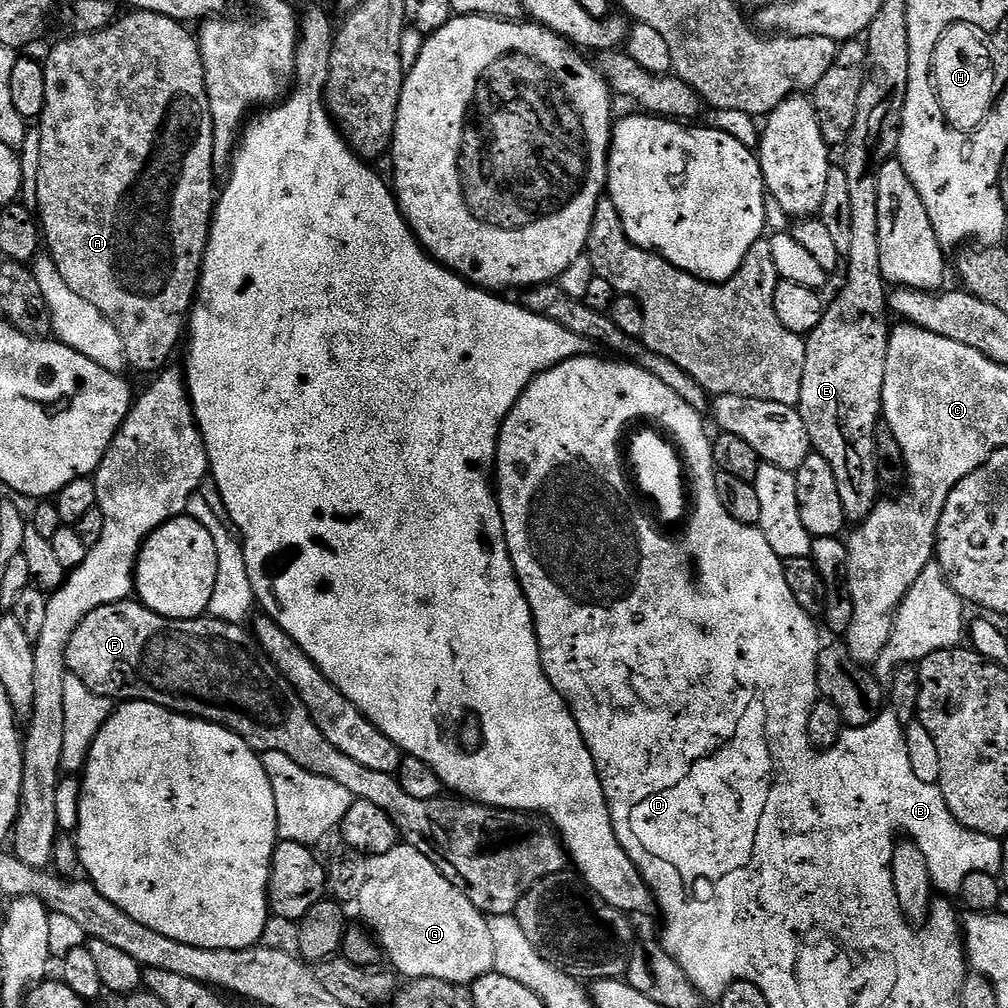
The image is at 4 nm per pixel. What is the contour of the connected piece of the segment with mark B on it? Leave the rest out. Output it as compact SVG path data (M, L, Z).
M910 762L904 784L884 784L884 820L888 820L888 859L893 860L900 833L908 835L905 837L925 855L932 885L943 895L959 895L962 880L969 874L988 873L997 877L1001 873L1002 854L1006 851L1003 843L995 836L962 827L946 806L939 785L919 781Z

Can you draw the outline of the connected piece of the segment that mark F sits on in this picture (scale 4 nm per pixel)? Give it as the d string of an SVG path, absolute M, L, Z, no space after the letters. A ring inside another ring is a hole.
M129 598L127 600L119 600L113 604L107 604L106 606L98 606L98 610L91 612L78 626L78 630L74 630L66 650L66 658L68 659L69 673L82 678L82 682L86 682L86 686L90 686L90 690L94 694L102 694L107 700L113 702L145 700L151 704L169 708L172 712L180 712L184 716L195 716L198 720L209 720L212 724L223 724L224 727L243 738L258 754L266 752L286 754L286 758L290 758L290 762L298 762L298 766L302 766L302 770L306 770L310 774L318 774L322 778L330 778L330 782L338 782L338 786L343 786L345 790L350 790L353 798L365 800L366 802L374 802L374 806L378 806L378 810L386 810L386 814L390 814L394 826L400 832L403 843L414 846L414 850L426 854L426 858L430 858L430 862L434 862L434 866L438 866L440 873L454 887L462 890L462 894L466 894L466 898L470 898L470 902L474 902L474 906L478 911L483 912L487 917L513 915L518 902L528 893L529 888L534 887L539 880L546 878L550 874L558 874L565 871L566 853L560 834L543 815L531 812L511 812L508 808L491 808L488 804L478 804L463 798L448 798L452 800L444 800L445 798L437 798L435 800L414 798L411 794L406 794L406 790L402 790L402 786L397 782L395 775L382 774L382 770L370 770L366 766L361 766L359 762L354 762L354 758L346 758L346 754L342 754L342 750L337 750L335 746L330 746L330 742L326 742L322 730L318 730L318 726L314 726L314 718L310 718L306 706L300 701L298 694L290 686L290 682L272 665L271 660L261 653L255 636L252 635L247 627L231 624L230 621L214 620L211 618L168 620L164 616L154 614L154 610L150 610L144 604Z

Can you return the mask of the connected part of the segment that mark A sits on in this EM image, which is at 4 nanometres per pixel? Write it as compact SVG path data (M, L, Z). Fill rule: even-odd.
M139 10L129 11L129 16L121 15L112 21L107 28L91 32L90 34L72 34L69 40L60 40L48 52L48 57L43 57L44 77L46 78L46 102L44 103L44 113L40 115L38 127L41 130L41 169L38 170L37 186L37 206L35 211L42 229L43 239L46 241L47 251L52 257L54 266L62 274L63 280L70 285L70 290L74 294L79 294L81 298L86 298L94 310L98 310L107 320L118 330L118 334L124 343L124 352L128 356L129 365L140 372L152 372L156 374L169 363L168 360L176 352L176 347L181 347L182 337L186 332L186 321L189 319L192 306L196 298L196 290L200 286L200 268L204 264L204 252L208 248L208 229L212 222L214 211L214 192L212 196L212 172L214 173L214 122L210 114L210 98L206 94L206 78L204 77L204 67L202 66L202 54L200 53L200 41L195 35L187 32L185 25L179 20L163 16L157 12L141 12Z

